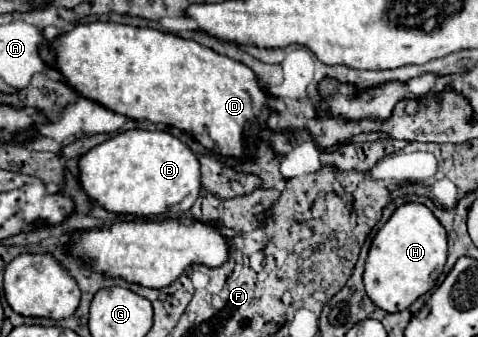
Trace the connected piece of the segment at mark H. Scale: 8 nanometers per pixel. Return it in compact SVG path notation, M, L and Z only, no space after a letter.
M416 203L402 205L394 211L390 221L380 227L372 239L366 259L364 285L368 297L386 313L400 313L408 309L420 295L430 291L446 263L446 231L438 219Z

